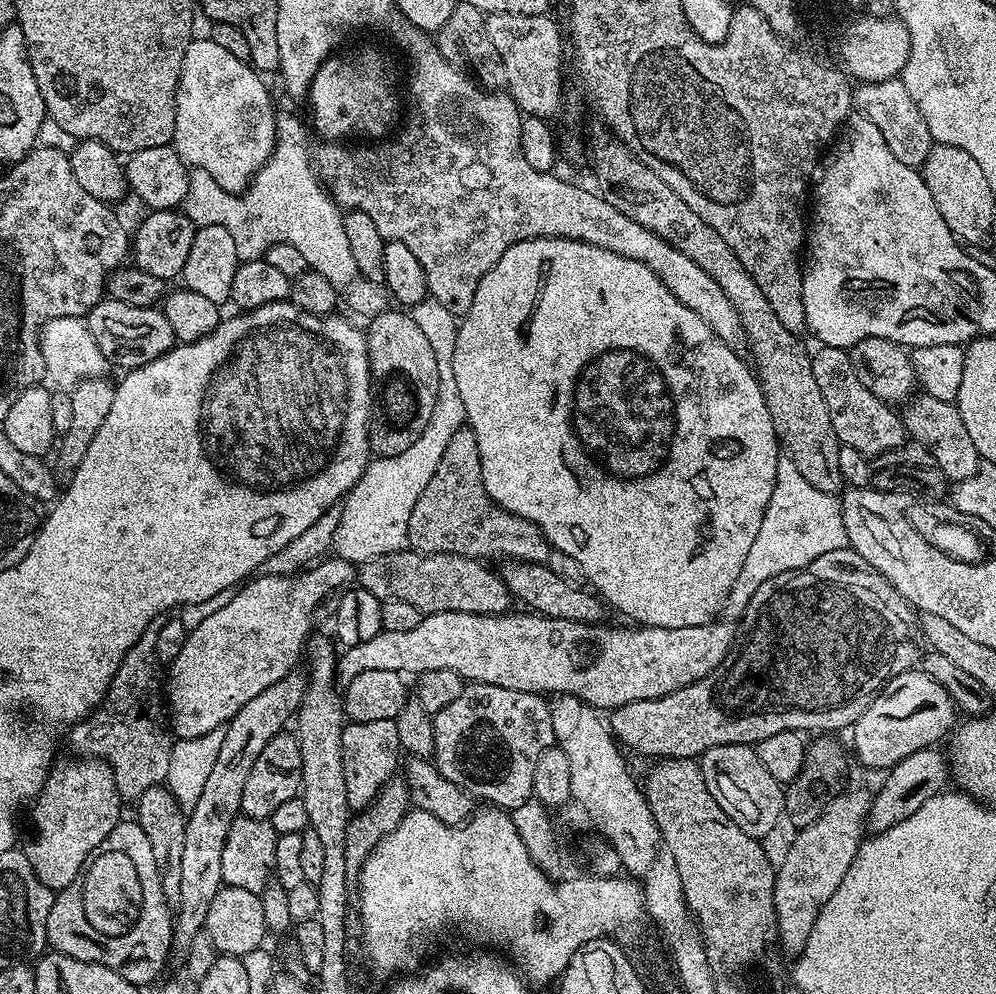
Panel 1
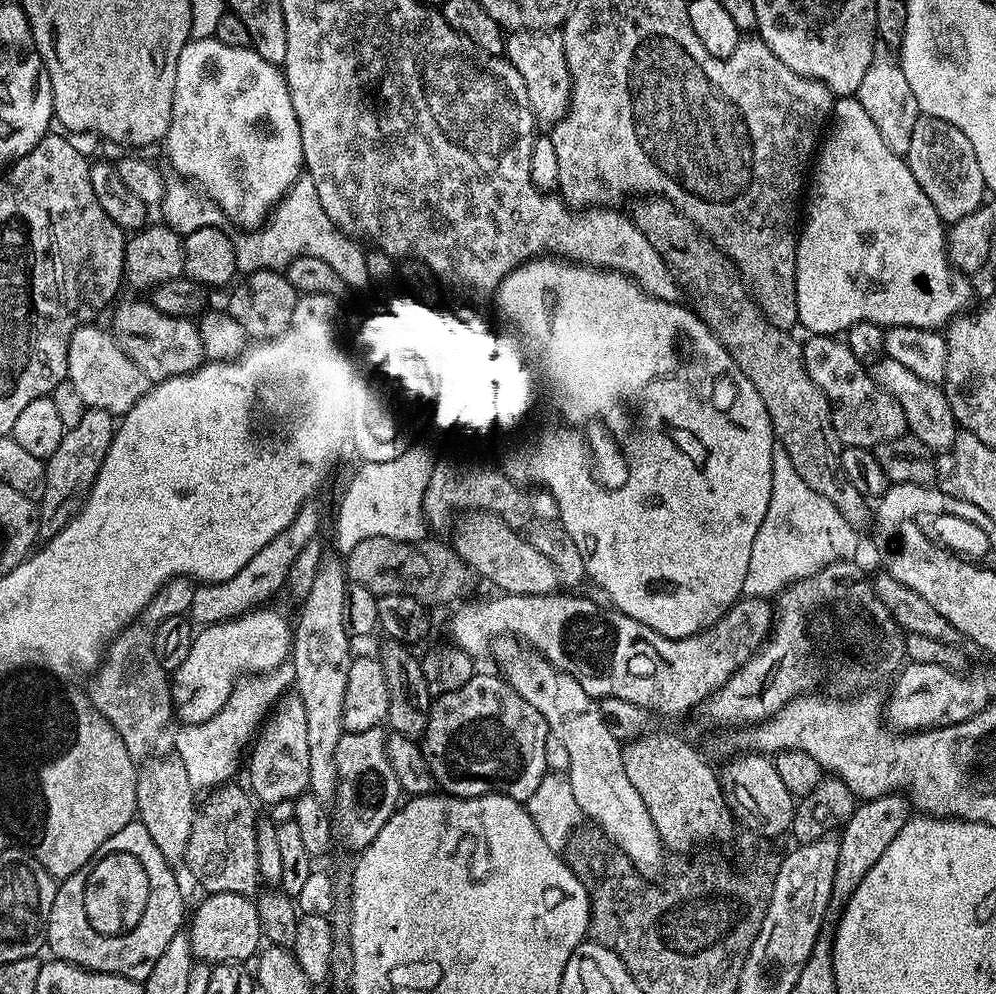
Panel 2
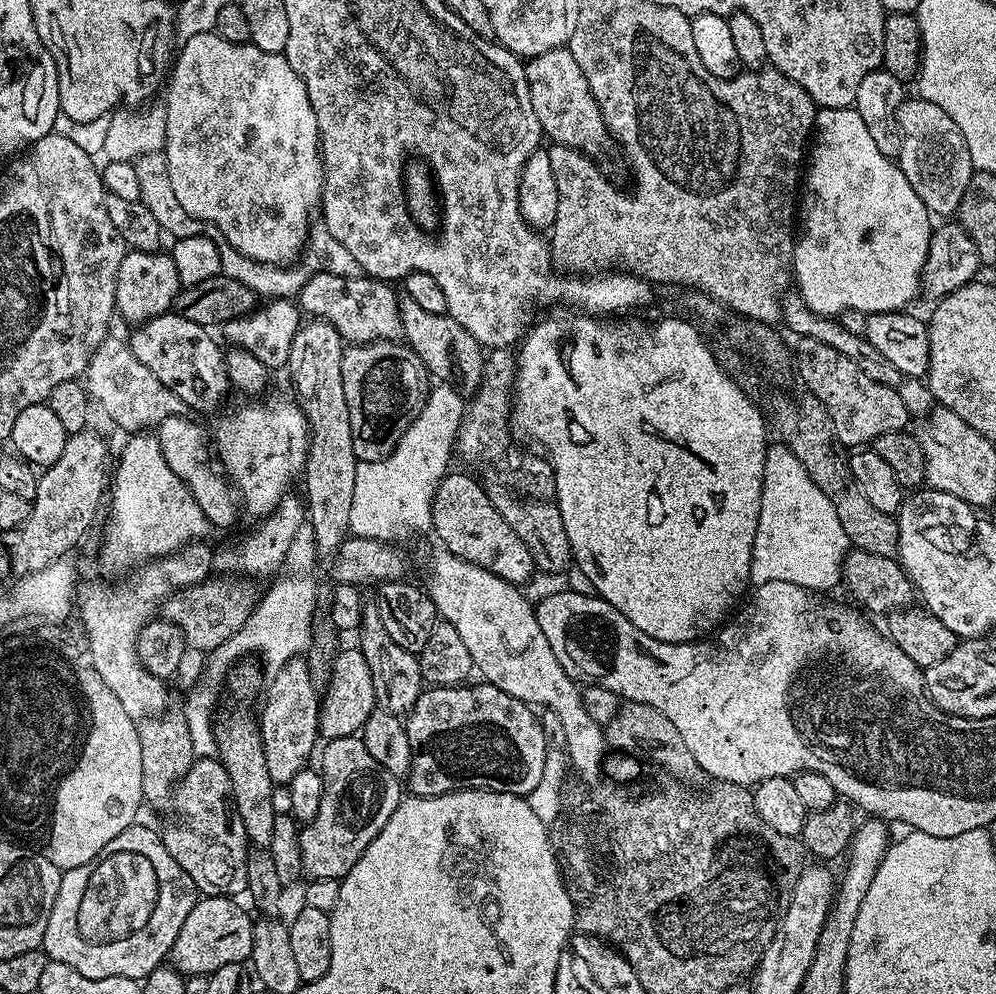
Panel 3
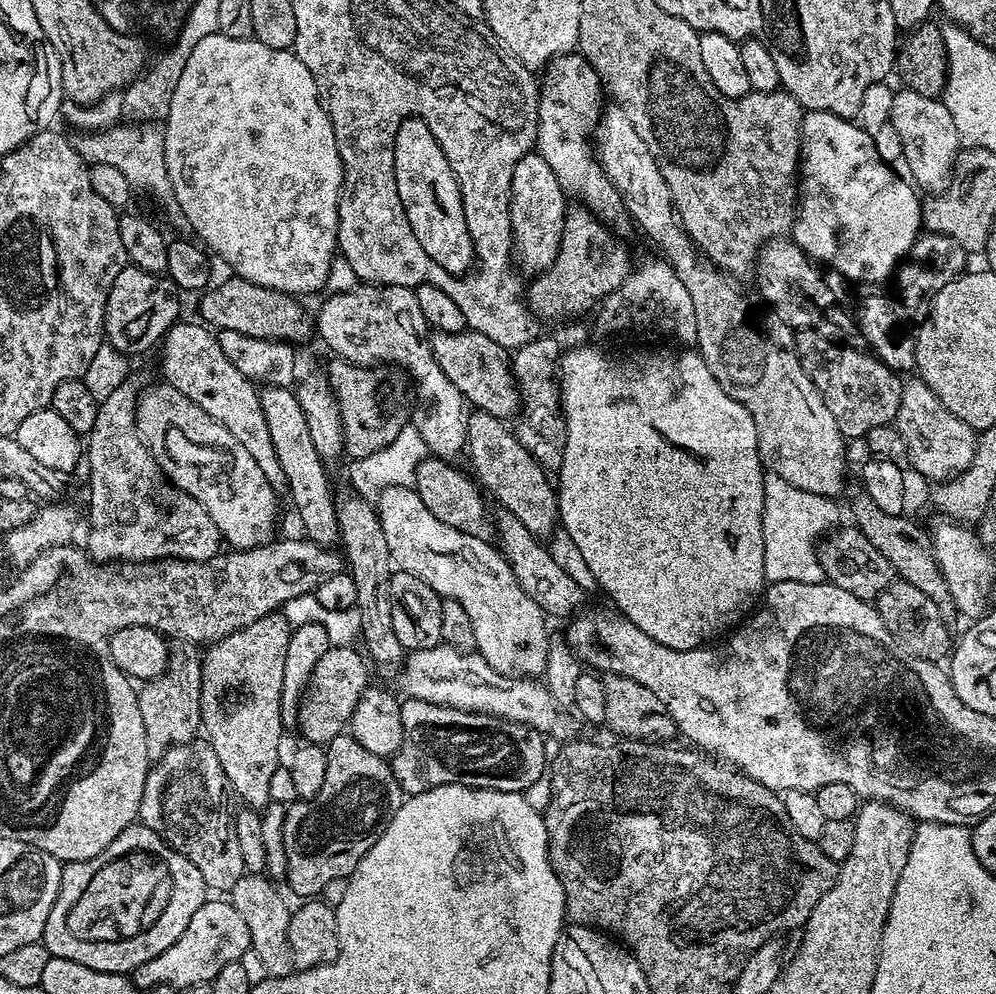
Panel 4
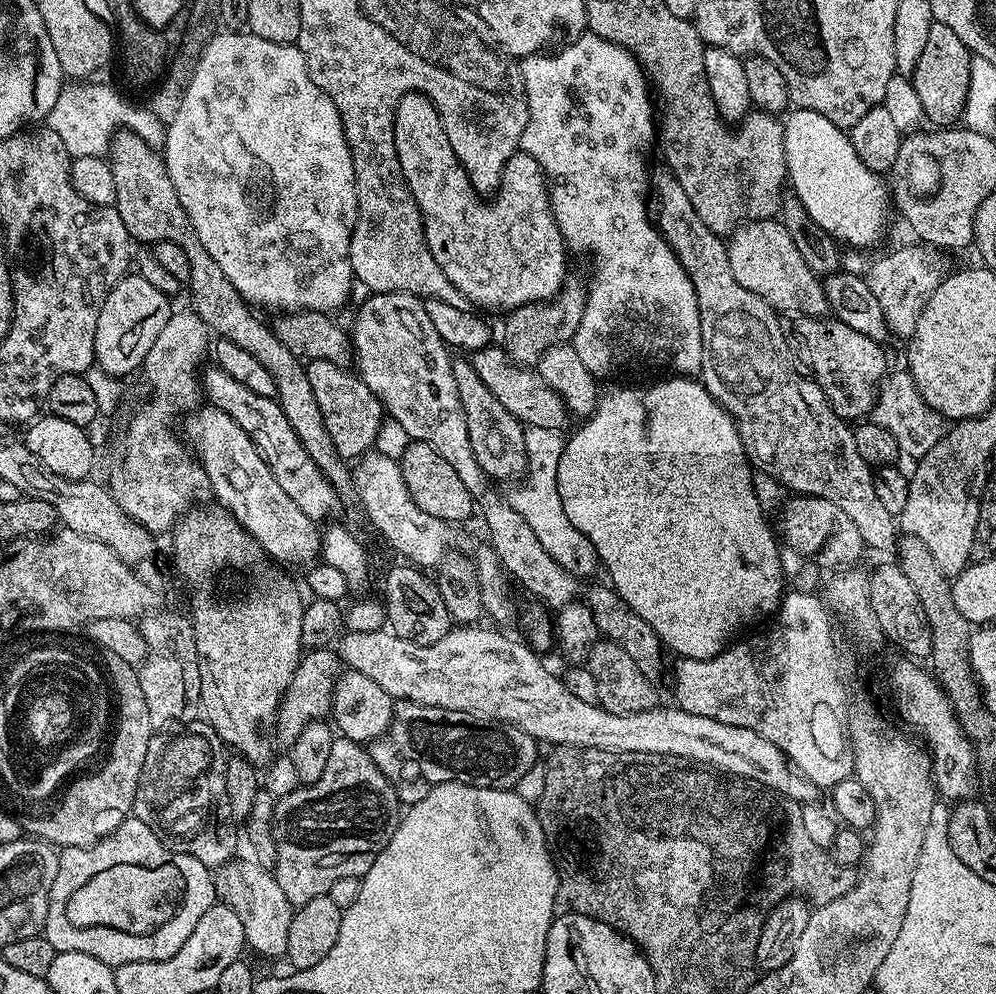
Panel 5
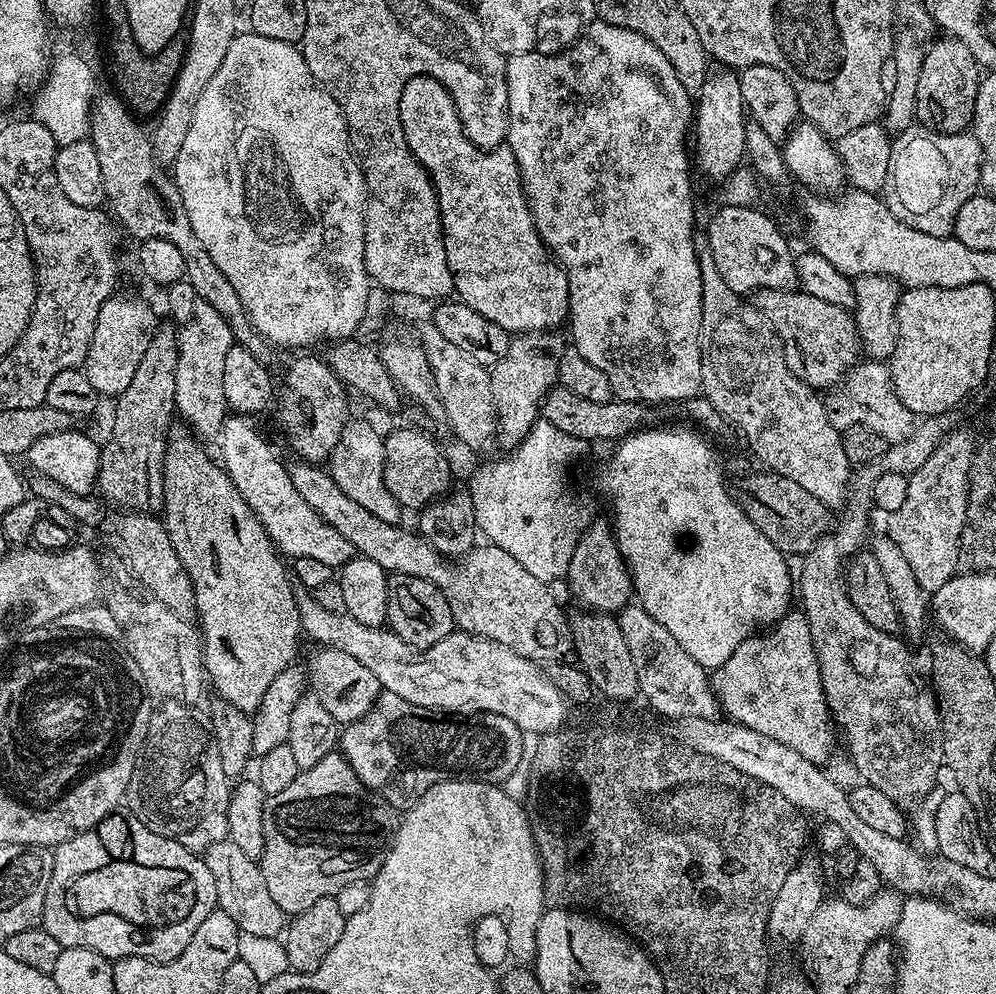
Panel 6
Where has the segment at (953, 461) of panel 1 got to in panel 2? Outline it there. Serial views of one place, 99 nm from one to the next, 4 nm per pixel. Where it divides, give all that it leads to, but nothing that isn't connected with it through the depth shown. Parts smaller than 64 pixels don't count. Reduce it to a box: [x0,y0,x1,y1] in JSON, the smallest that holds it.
[867,355,958,454]

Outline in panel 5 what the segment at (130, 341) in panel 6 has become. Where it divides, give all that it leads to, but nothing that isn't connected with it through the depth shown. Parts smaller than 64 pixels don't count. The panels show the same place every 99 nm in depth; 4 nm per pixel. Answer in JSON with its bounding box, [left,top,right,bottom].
[94,274,173,378]

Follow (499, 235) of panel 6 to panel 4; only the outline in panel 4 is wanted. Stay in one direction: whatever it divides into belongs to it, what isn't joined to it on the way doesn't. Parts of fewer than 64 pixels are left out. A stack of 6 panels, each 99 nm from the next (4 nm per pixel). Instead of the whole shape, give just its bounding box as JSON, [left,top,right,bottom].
[394,118,566,277]

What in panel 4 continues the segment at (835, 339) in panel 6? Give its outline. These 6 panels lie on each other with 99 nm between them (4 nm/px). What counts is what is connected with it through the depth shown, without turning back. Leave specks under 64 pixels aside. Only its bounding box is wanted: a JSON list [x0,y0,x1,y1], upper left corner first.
[795,330,905,441]

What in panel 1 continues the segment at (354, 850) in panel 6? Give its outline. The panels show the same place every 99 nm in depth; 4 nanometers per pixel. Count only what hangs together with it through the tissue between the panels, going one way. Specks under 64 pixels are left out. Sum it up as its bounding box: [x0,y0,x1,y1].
[342,720,402,810]

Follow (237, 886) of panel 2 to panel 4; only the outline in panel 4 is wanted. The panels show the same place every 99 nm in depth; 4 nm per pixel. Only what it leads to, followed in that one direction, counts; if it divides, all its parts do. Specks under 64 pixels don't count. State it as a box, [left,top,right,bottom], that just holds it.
[139,738,246,894]

